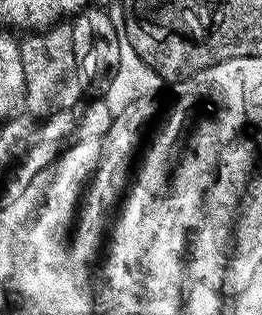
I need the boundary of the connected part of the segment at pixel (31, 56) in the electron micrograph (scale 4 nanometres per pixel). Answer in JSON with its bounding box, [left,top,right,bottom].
[20,23,82,119]

